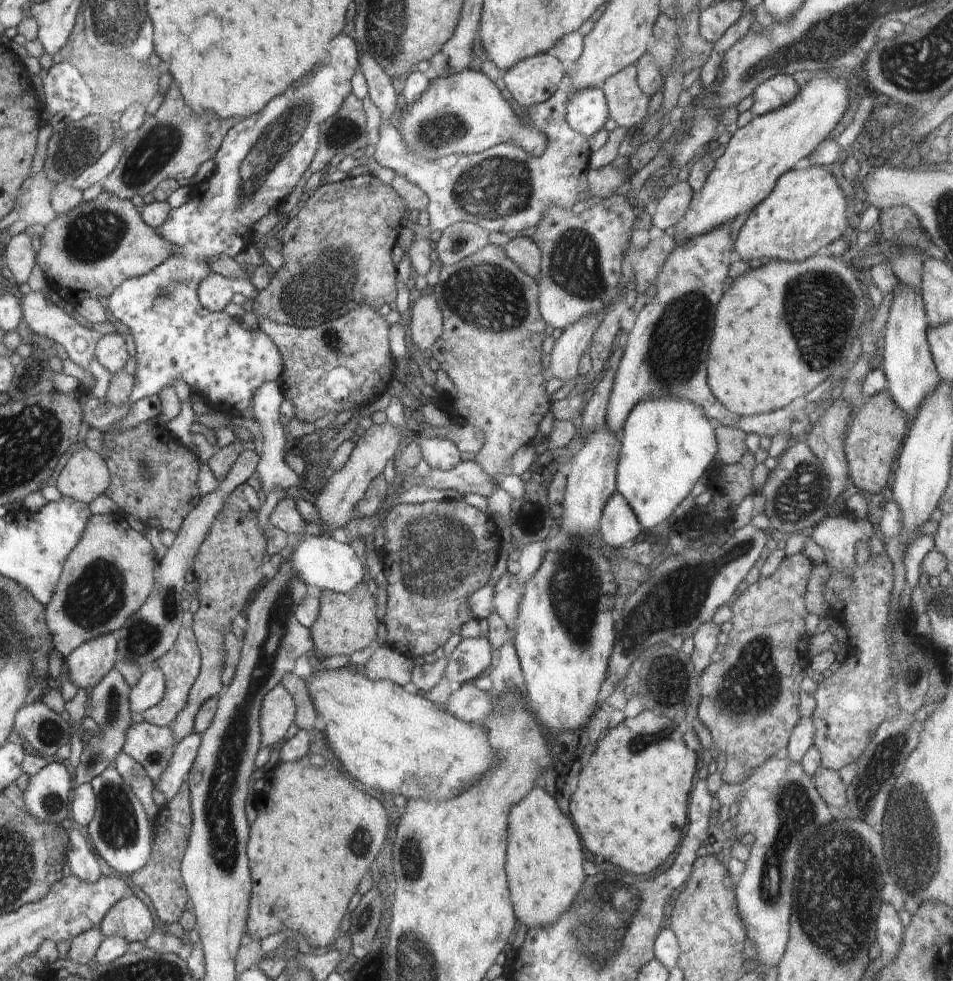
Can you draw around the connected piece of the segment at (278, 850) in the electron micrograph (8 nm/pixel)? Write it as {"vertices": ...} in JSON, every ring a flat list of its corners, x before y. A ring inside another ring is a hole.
{"vertices":[[312,732,313,741,310,753,306,757,302,757,299,761,282,761,277,767,266,772,263,779,265,784,263,788,257,792,255,797,255,806,258,810,258,818,254,822,252,828,262,828,262,830,252,830,252,842,248,842,248,858,252,860,252,878,256,878,256,894,252,894,251,898,251,910,252,916,248,917,248,934,254,938,266,938,266,936,272,936,272,914,274,916,280,916,282,920,282,926,280,929,286,928,286,930,293,930,302,934,311,944,312,948,318,949,319,946,326,946,330,944,330,940,336,938,338,934,338,926,342,922,342,918,346,916,346,910,348,910,348,904,352,900,352,896,356,894,356,888,360,884,360,880,364,878,364,874,368,872,372,860,376,858,376,854,380,852,382,844,386,840,386,832,388,832,388,816,386,816,386,810,384,806,380,804,380,800,376,800,374,796,366,794,364,790,360,790,358,786,354,786,342,772,340,768,336,768,336,764,332,764,332,756,323,754,324,764,316,765,316,736,318,732]]}

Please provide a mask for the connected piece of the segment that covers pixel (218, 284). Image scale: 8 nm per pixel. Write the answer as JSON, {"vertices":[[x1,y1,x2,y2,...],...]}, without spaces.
{"vertices":[[212,271,203,278,198,288,199,301,209,311,224,311,237,292,246,299,255,299,259,293,249,279,229,279]]}

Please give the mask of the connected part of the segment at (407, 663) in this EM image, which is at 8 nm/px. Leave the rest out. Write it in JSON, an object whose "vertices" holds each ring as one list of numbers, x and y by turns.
{"vertices":[[380,647,364,665,369,679,389,680,403,687,411,681,412,669,416,663,416,660,390,647]]}

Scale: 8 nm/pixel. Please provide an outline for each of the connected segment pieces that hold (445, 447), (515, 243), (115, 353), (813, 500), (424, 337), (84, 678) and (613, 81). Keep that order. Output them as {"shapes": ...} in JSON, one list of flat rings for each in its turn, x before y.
{"shapes":[[[418,436,415,440,422,450,423,459,432,469,452,470,461,460,458,447,448,439]],[[514,237,503,246,506,256,528,276,538,280,541,270,542,253,531,237]],[[121,332,97,337,95,357,112,375,124,369,129,361,124,341,125,336]],[[796,442,784,450,775,470,769,472,762,492,766,496,763,512,770,520,770,528,780,532,797,533,804,528,815,527,834,511,828,502,829,480,823,464,805,442]],[[419,293,410,316,410,338,416,348,428,354,443,331,443,314,433,295]],[[113,633,79,646,66,657,68,676,78,689,93,689,116,662,117,639]],[[636,64,609,76,601,87,609,107,609,117,616,126,630,129,647,114,651,98,639,87]]]}

